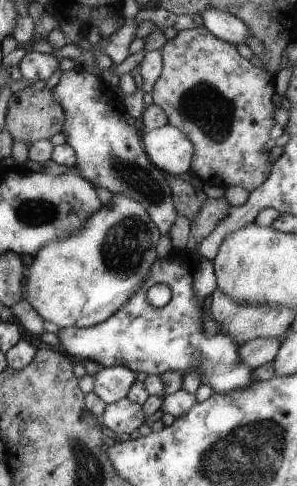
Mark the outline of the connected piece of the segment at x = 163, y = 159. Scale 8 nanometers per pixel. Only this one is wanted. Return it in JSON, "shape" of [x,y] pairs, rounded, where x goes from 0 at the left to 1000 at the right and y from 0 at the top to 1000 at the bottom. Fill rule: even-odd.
{"shape":[[[562,255],[498,267],[488,276],[502,323],[529,344],[582,362],[643,354],[657,300],[606,265]]]}

